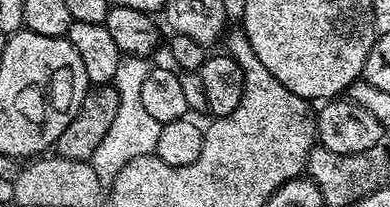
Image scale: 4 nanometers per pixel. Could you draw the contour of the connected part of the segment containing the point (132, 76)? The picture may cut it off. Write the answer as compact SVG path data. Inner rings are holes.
M122 55L118 60L116 75L111 83L118 92L118 112L101 144L89 159L100 179L115 177L125 163L135 158L148 157L155 149L162 127L141 104L141 87L150 69L150 61L146 58Z

